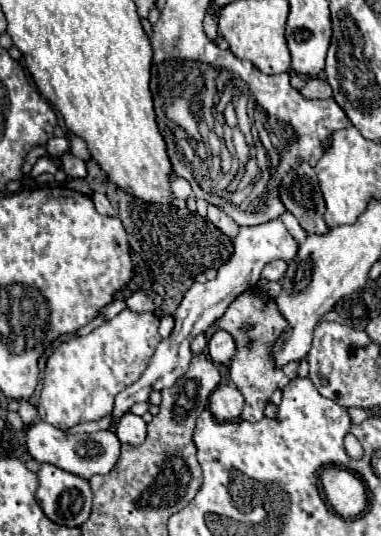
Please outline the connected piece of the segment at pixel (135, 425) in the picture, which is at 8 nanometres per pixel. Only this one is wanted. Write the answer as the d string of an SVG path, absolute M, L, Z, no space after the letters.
M125 414L117 426L117 434L119 434L119 440L125 442L125 444L141 444L147 436L147 424L143 422L141 416L135 416L135 414Z

